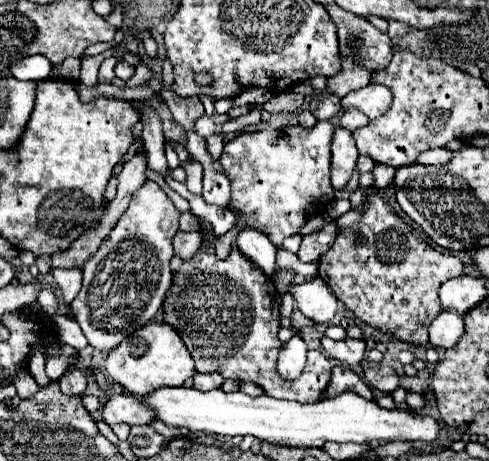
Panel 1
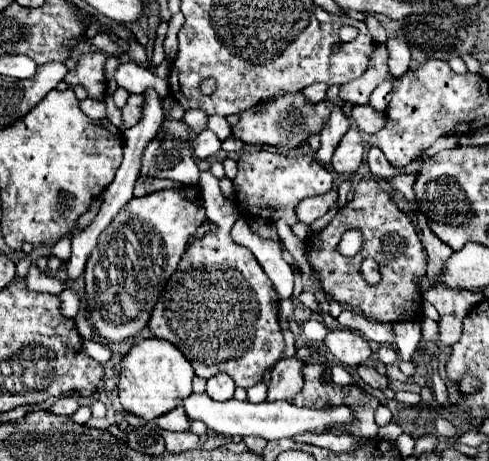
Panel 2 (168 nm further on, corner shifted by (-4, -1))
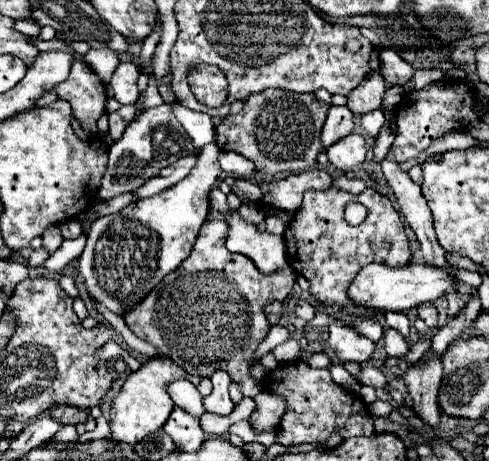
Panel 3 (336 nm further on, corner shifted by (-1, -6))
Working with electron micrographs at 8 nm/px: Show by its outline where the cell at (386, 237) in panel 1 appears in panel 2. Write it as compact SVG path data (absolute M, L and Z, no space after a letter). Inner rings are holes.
M364 177L358 181L354 199L336 213L324 231L310 237L308 257L312 267L320 273L324 291L342 305L358 309L368 319L380 323L396 323L400 319L420 323L422 293L418 279L426 275L428 255L424 255L424 247L418 239L418 233L414 231L410 217L392 203L376 179ZM352 227L358 227L364 233L364 247L358 255L344 257L336 251L336 245L340 243L344 231ZM364 257L372 257L380 265L382 279L376 283L376 287L368 287L368 283L364 283L364 275L360 275L360 263Z

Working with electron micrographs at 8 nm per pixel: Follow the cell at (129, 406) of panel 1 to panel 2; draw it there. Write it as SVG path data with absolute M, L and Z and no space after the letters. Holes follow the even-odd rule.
M176 407L176 409L156 417L156 423L166 431L188 431L188 425L190 425L190 421L184 413L184 407Z

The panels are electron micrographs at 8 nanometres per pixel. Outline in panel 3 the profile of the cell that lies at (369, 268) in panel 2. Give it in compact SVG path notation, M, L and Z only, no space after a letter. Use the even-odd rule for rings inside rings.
M367 264L359 270L359 274L353 278L353 282L347 288L349 300L357 306L373 308L379 312L405 312L415 308L423 302L435 302L439 296L457 290L457 280L443 272L441 268L433 266L419 266L419 264L407 264L405 268L389 268L385 264Z

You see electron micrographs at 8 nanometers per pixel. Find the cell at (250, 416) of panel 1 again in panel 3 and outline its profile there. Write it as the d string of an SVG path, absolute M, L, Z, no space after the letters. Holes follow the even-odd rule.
M173 380L173 382L169 382L167 392L169 392L171 400L175 402L175 406L183 408L191 416L199 418L205 412L203 404L201 404L201 394L189 380Z

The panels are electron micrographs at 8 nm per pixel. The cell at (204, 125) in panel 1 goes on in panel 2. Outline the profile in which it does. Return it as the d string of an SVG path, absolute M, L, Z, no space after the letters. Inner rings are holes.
M204 129L204 131L194 139L194 143L192 143L194 153L196 153L198 157L210 157L210 155L214 155L214 153L220 149L220 145L222 145L222 141L220 141L218 135L216 135L214 131L210 131L210 129Z

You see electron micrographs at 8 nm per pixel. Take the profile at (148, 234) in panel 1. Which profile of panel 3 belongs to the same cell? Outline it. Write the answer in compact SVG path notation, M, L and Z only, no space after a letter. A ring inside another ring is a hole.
M211 142L203 148L203 152L197 158L197 164L189 172L189 176L185 176L179 184L155 194L153 198L129 204L121 212L101 216L91 224L89 234L87 234L87 246L79 258L79 272L83 274L89 296L95 302L101 302L111 312L125 316L125 312L135 302L141 302L141 298L147 296L163 280L165 274L173 272L189 256L189 252L193 250L193 244L197 240L199 228L209 214L209 192L213 190L213 186L221 174L217 158L219 158L219 148L215 142Z

